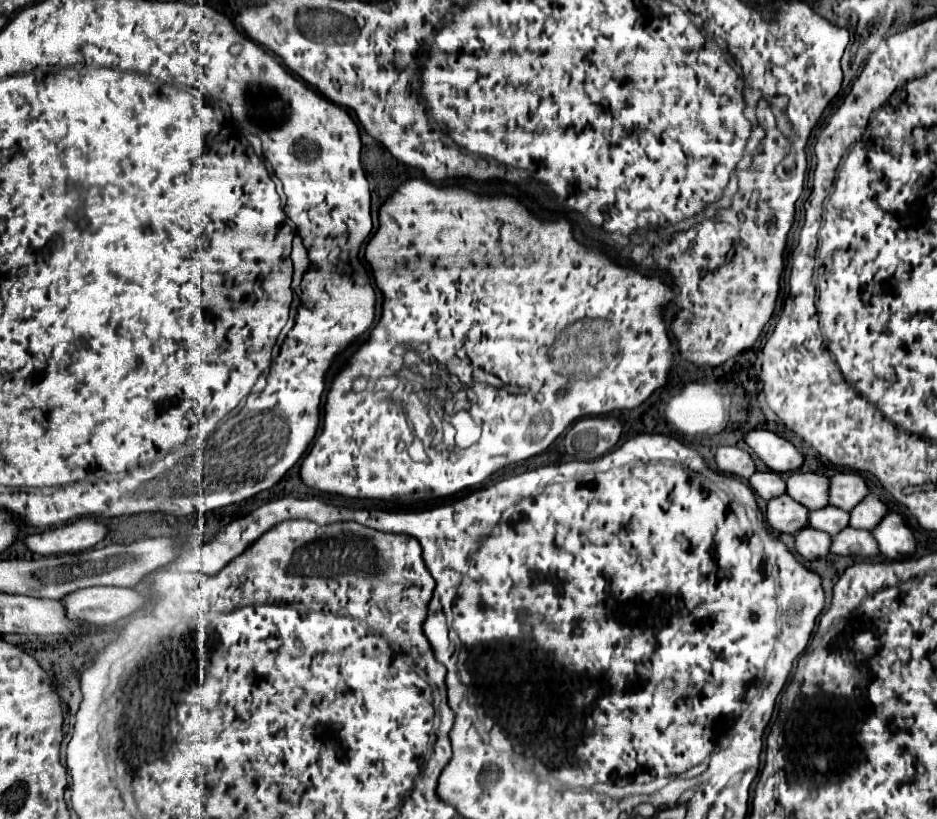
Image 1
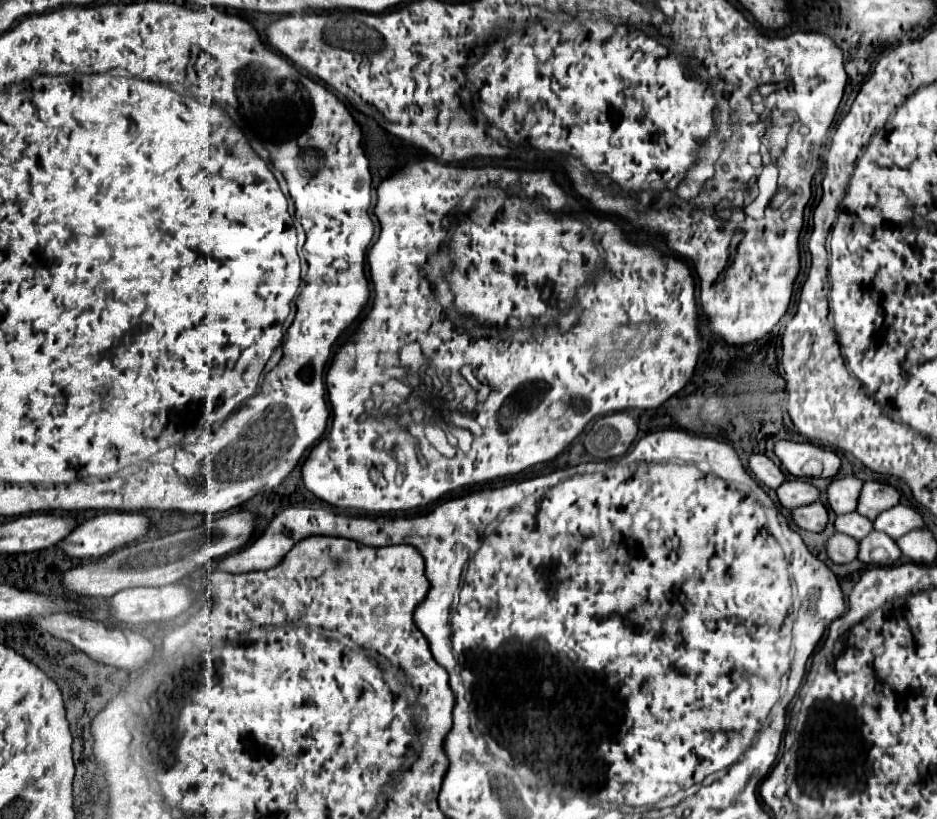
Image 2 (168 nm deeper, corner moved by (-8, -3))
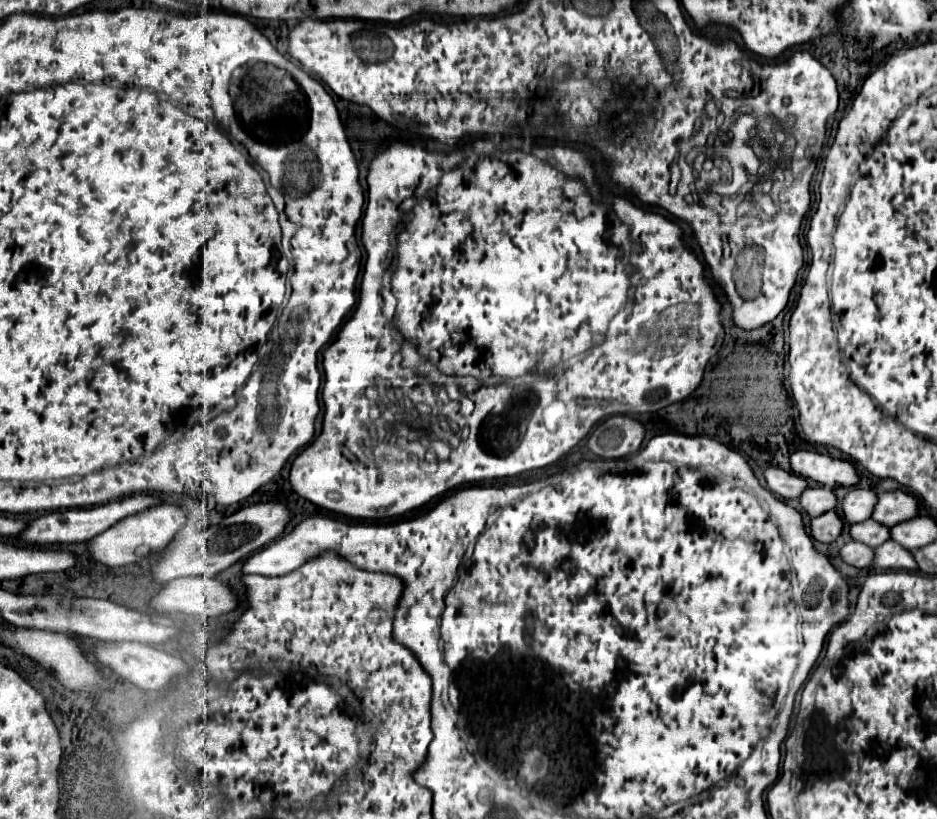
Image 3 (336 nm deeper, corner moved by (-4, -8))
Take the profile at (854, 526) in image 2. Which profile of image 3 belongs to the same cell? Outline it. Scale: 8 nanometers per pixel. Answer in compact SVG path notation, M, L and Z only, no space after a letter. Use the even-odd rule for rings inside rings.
M865 520L865 522L859 522L859 524L851 524L849 526L849 534L851 534L853 540L863 542L869 548L877 548L879 544L889 540L887 526L875 524L875 520Z

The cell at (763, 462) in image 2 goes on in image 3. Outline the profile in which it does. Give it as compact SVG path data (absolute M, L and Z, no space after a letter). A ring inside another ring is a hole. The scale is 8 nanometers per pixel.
M767 466L763 470L763 476L767 480L769 490L785 500L797 498L807 488L807 480L803 480L791 472L785 472L781 468L775 468L775 466Z

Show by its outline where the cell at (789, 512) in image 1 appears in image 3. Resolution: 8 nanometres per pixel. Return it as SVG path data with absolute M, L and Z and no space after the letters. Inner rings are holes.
M833 510L811 518L811 536L817 542L835 542L841 534L841 528L843 528L843 522Z

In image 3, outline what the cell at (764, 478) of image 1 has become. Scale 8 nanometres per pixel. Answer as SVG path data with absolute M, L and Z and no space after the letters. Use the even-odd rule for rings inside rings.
M807 488L801 496L799 502L803 506L803 510L813 518L813 516L821 516L823 512L829 512L835 508L837 500L831 488Z

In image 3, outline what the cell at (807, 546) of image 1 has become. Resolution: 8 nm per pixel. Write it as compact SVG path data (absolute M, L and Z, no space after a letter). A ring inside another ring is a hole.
M851 540L851 542L847 542L847 544L839 550L839 556L841 556L843 562L847 562L847 564L851 564L851 566L855 566L855 568L867 568L867 566L871 566L871 562L873 562L873 548L865 546L865 544L861 544L861 542Z

